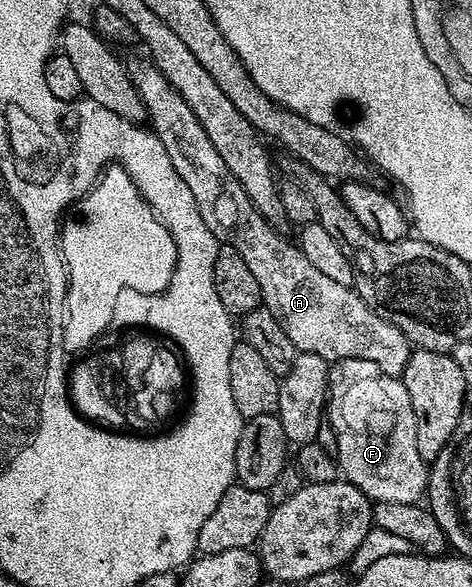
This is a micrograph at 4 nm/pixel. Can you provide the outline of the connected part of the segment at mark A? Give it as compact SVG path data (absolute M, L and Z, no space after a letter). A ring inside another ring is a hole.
M142 56L134 63L129 63L128 73L146 109L149 129L154 131L160 144L164 144L164 152L168 152L168 160L172 160L172 168L176 168L180 180L188 184L188 192L192 192L192 200L196 200L196 208L200 208L200 220L208 224L208 232L212 232L221 245L231 246L236 248L236 252L240 252L240 257L248 263L248 269L255 274L256 281L260 284L264 306L276 320L280 320L280 328L288 332L288 340L292 340L296 349L304 354L320 356L331 364L343 362L346 358L355 358L364 360L371 366L378 366L380 372L393 378L402 375L412 349L404 332L396 324L388 324L384 316L377 314L358 295L357 289L336 284L336 280L324 276L324 272L318 271L310 263L308 256L304 256L301 245L294 243L293 246L288 239L278 235L281 233L275 227L266 223L264 216L256 212L252 200L248 200L248 192L240 188L240 180L236 180L236 176L228 172L228 164L224 164L220 152L216 152L216 144L208 140L208 132L204 132L196 112L192 112L188 104L184 104L184 96L180 96L180 92L176 92L176 88L168 84L164 72L160 72L160 68L156 68L149 57Z

